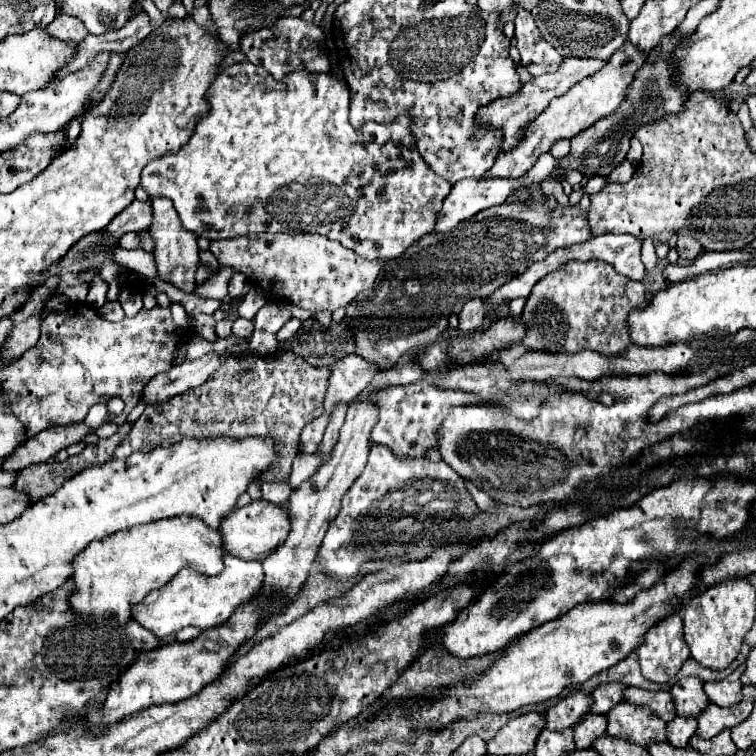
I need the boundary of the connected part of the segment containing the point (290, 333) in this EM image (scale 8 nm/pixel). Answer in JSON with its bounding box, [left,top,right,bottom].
[277,318,302,342]

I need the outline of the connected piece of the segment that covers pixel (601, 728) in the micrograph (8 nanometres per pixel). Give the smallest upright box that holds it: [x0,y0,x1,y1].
[574,714,606,750]

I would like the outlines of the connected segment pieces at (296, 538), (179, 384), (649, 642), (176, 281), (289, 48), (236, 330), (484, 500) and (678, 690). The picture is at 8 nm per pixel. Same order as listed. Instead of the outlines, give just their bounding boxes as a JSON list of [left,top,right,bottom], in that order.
[[262,392,376,602],[142,350,232,406],[638,614,690,684],[150,196,198,294],[240,16,330,80],[232,318,254,338],[466,480,494,509],[670,676,710,718]]

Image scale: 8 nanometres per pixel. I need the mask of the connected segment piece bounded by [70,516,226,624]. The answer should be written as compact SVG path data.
M176 516L160 522L150 522L144 526L134 526L122 530L120 534L114 534L112 538L104 538L104 542L92 542L84 552L80 552L74 558L74 574L72 574L74 592L70 598L70 606L80 614L90 614L98 618L114 616L120 624L124 624L132 618L130 608L134 604L140 604L148 592L168 584L184 566L196 566L196 572L206 576L216 576L224 570L224 556L226 552L222 548L220 530L208 528L196 516Z

